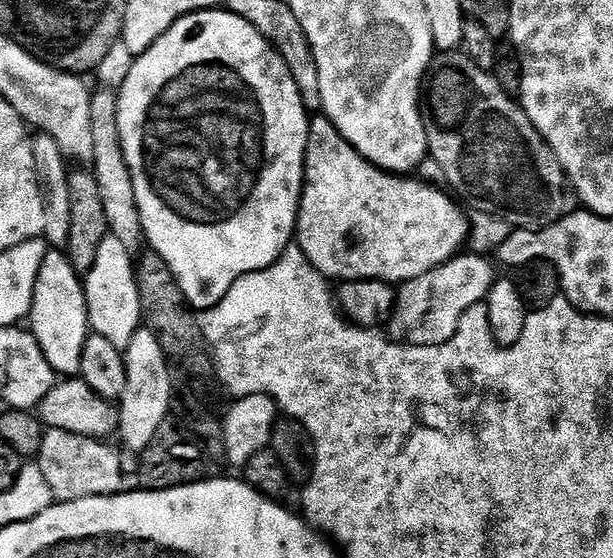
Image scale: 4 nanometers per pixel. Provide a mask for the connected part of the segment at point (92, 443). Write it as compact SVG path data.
M62 429L45 430L38 466L42 469L42 477L46 477L46 485L50 485L53 500L69 503L86 497L117 494L126 467L120 464L121 452L116 452L110 444L103 439L92 439L89 435Z

